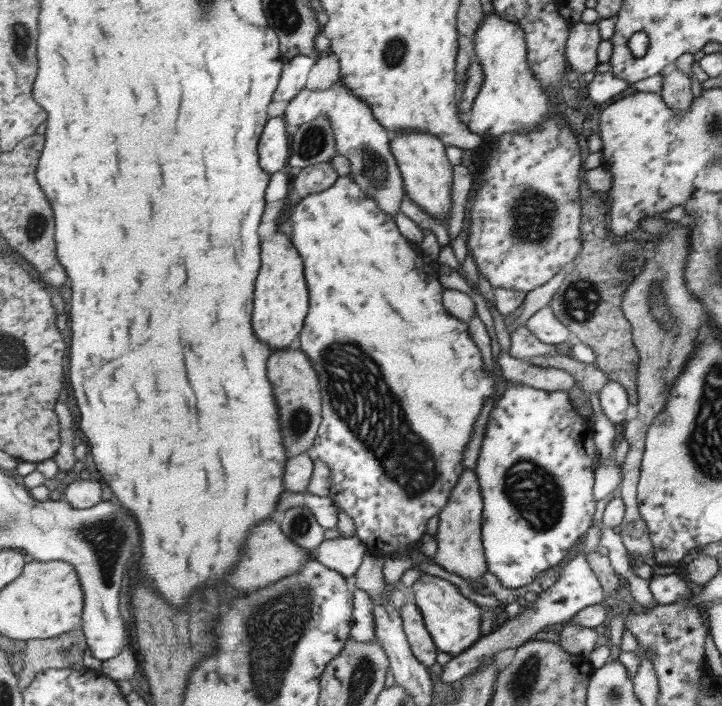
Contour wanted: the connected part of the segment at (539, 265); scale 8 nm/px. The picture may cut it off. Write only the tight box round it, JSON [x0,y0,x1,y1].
[467,115,583,293]

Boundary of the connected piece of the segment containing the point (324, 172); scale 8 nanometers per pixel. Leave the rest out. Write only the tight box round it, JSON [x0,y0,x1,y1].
[293,162,339,203]

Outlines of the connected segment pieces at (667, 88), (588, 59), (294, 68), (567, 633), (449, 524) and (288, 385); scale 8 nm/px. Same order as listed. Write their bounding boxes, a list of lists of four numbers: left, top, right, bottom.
[[662,67,693,115],[566,18,604,74],[273,55,316,101],[560,620,599,655],[431,468,490,586],[269,349,321,457]]

